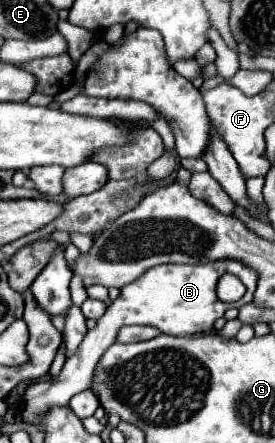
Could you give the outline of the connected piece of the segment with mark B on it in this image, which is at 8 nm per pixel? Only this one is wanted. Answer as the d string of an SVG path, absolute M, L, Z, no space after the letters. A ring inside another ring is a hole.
M220 259L210 263L198 263L198 265L184 265L184 263L166 263L150 267L144 275L140 275L136 281L124 285L120 289L118 299L112 301L112 305L106 309L106 313L96 321L96 327L90 329L82 343L78 345L78 351L68 355L62 371L50 381L50 383L34 383L26 389L24 403L22 403L22 419L24 423L32 423L40 427L40 415L48 411L50 407L66 407L68 401L90 387L92 373L102 357L102 351L114 343L114 337L120 327L124 325L150 325L160 329L160 333L166 335L198 335L208 333L214 329L214 321L224 317L226 309L230 307L242 307L252 301L254 291L258 285L258 271L250 269L250 265L236 261L236 259ZM224 273L236 275L246 285L246 295L236 303L224 303L216 297L216 285L218 279Z

